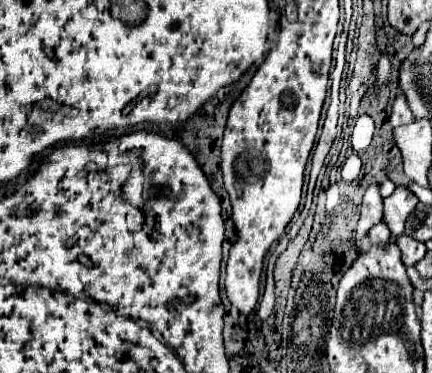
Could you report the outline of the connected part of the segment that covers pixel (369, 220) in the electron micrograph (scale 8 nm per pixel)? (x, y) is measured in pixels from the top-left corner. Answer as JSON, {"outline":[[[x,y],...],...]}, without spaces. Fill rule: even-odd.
{"outline":[[[372,184],[368,186],[366,194],[364,194],[364,202],[362,202],[362,212],[360,212],[360,222],[358,222],[358,234],[356,234],[356,244],[360,248],[360,240],[362,236],[376,224],[382,220],[382,196],[380,196],[380,186]]]}

